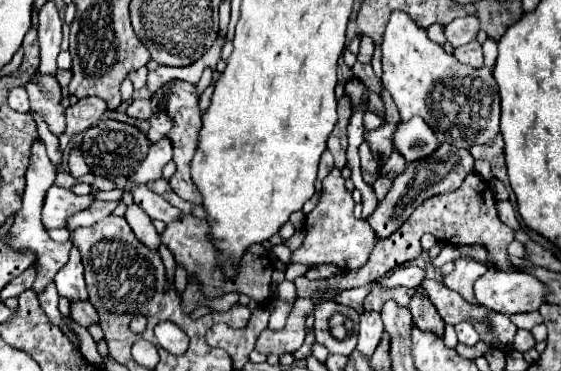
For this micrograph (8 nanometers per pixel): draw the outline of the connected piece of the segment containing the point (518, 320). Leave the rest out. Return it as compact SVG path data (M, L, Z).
M518 313L518 315L510 315L510 321L518 327L518 329L532 329L534 325L542 323L542 315L536 313Z

